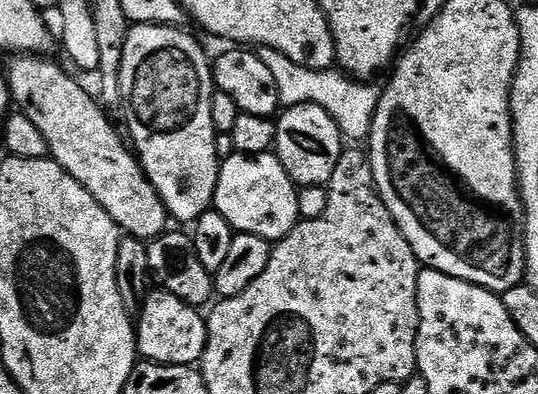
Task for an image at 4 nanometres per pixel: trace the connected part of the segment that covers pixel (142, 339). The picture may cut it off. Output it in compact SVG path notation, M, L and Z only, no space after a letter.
M165 291L151 292L143 300L140 312L136 317L136 336L138 352L147 361L156 365L197 366L206 349L206 322L195 306L176 299L176 295Z

